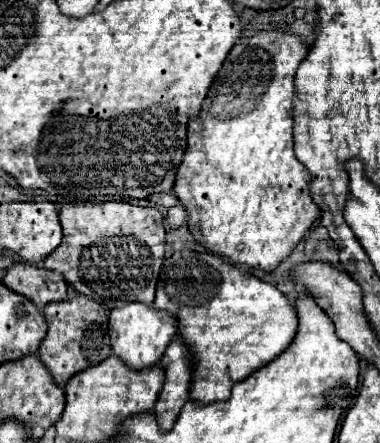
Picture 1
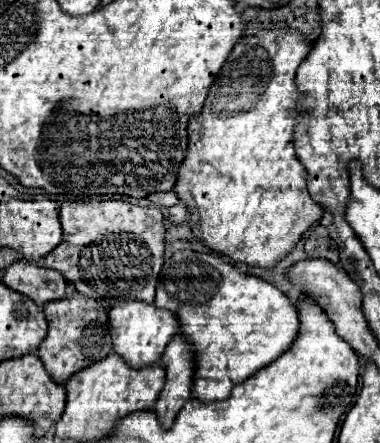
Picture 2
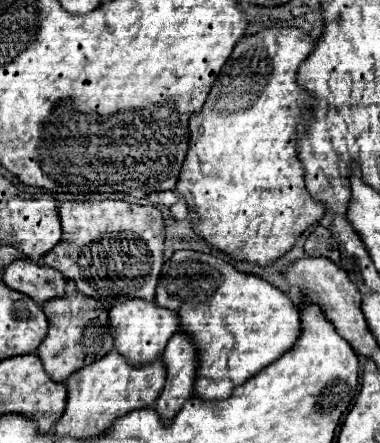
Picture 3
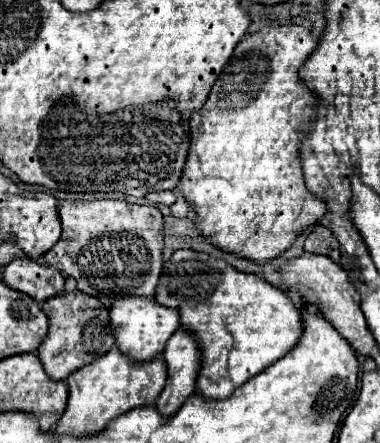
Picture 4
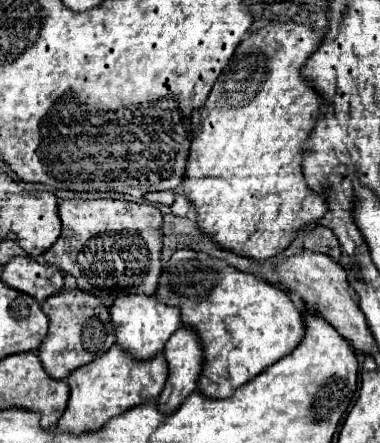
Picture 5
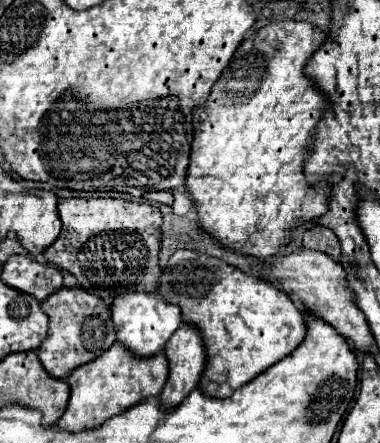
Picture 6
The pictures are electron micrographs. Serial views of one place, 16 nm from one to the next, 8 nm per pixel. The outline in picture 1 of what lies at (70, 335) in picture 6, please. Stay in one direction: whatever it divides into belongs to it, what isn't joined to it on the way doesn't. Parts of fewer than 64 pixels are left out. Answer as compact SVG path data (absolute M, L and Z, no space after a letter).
M78 294L76 298L66 302L52 302L44 308L44 316L46 316L48 332L40 344L38 358L50 370L56 384L66 386L66 382L74 374L100 364L112 354L110 336L108 336L108 316L104 308L94 300Z

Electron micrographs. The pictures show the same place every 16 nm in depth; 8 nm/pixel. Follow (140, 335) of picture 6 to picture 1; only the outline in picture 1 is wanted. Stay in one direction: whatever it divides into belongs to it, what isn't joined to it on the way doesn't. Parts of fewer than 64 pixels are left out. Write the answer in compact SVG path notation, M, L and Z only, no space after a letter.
M128 302L122 308L112 310L108 326L110 326L108 334L112 338L112 350L114 350L112 354L118 356L132 370L144 370L144 368L156 366L160 362L160 358L164 356L168 344L178 334L178 326L176 326L174 316L170 316L168 312L156 310L152 306L146 306L142 302L140 304Z

